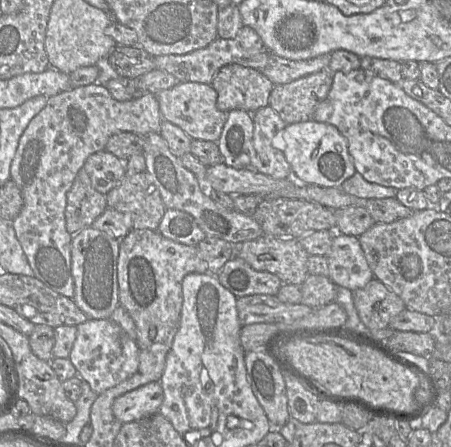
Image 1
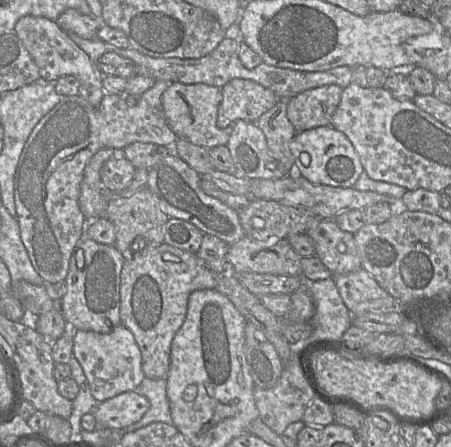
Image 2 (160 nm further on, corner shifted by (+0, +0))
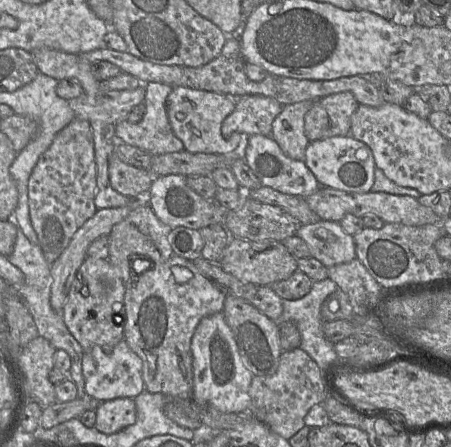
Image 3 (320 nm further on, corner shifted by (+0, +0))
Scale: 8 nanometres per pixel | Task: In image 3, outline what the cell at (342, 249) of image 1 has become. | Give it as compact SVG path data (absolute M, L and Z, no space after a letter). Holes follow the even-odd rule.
M320 219L302 225L295 235L307 243L311 256L327 268L356 258L354 237L345 233L339 222Z

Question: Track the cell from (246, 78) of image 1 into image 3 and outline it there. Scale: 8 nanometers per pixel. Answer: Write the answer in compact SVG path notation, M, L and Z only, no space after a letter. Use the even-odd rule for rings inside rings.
M243 95L241 97L237 97L237 99L235 99L234 110L222 123L221 133L224 137L228 137L236 131L245 134L244 139L255 134L270 136L272 123L282 109L283 105L272 97L262 95Z

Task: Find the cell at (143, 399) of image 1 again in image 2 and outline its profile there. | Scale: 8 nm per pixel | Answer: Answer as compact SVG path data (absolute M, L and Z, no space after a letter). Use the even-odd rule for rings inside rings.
M135 390L97 403L92 413L99 428L121 430L139 421L149 408L149 400Z

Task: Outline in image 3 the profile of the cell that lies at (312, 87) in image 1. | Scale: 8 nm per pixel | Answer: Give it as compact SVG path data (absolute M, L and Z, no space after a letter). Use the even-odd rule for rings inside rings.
M351 92L330 94L314 101L304 117L308 140L315 141L350 133L351 116L359 103Z

